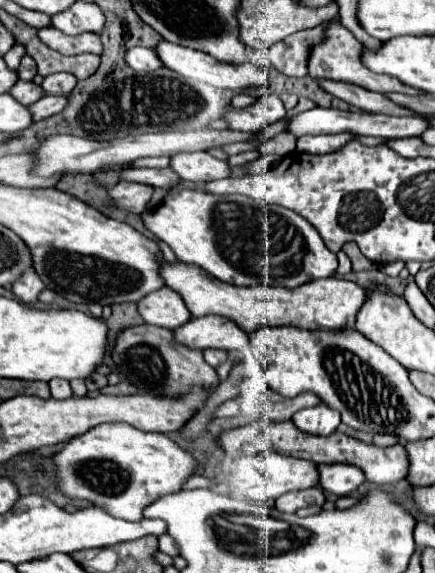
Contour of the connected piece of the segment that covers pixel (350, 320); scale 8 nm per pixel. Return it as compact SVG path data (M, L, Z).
M166 264L160 270L166 286L176 290L192 316L222 316L238 324L246 334L256 332L260 326L294 326L300 330L346 330L354 328L356 314L364 306L368 294L362 286L340 280L340 278L326 278L314 280L294 290L270 288L270 286L250 286L238 288L226 282L218 282L208 274L202 274L198 266L192 264Z

